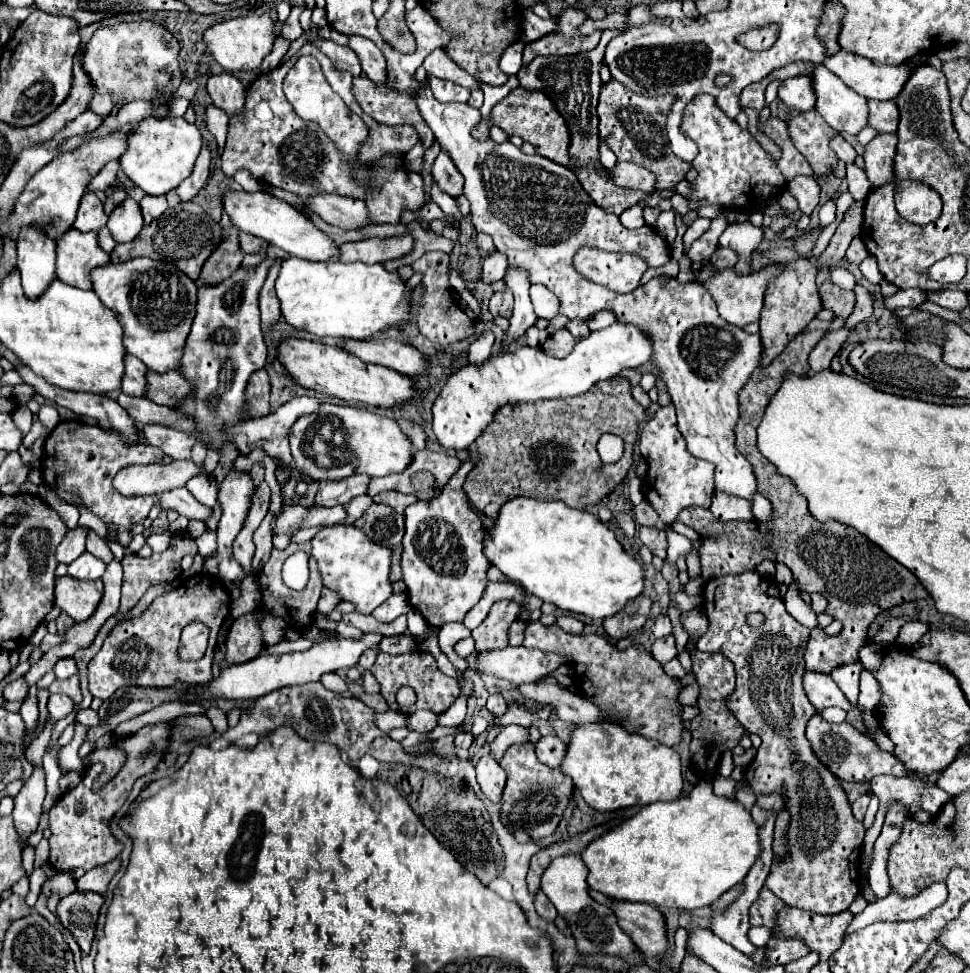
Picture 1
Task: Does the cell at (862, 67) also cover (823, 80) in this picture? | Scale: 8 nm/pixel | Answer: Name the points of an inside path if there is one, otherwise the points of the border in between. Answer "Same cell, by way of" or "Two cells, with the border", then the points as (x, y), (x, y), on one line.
Two cells, with the border (822, 63), (832, 74), (838, 76), (848, 88), (863, 96), (867, 101)

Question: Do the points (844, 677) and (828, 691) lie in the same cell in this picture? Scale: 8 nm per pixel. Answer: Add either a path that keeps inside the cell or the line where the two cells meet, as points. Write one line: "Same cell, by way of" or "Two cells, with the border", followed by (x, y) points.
Two cells, with the border (831, 675), (832, 680), (836, 682), (838, 688), (844, 693), (844, 696), (846, 696), (853, 707)

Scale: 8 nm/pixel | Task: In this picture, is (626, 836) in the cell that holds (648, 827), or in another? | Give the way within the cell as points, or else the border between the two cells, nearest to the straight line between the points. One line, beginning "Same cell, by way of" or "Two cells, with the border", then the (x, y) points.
Same cell, by way of (634, 830)

